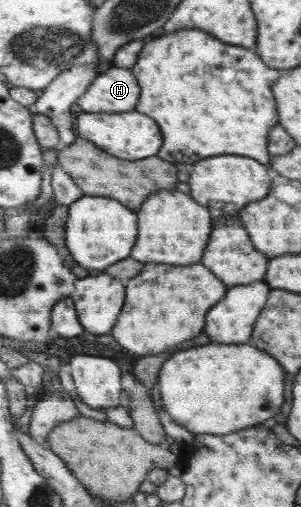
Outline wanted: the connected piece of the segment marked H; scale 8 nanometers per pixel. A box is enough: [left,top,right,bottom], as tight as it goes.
[78,66,142,113]

